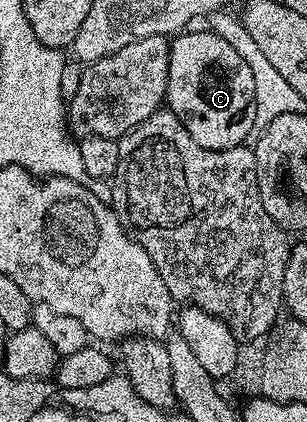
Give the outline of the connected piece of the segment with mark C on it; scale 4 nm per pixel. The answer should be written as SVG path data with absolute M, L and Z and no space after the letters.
M195 29L176 34L167 48L166 106L183 122L189 137L193 137L193 141L197 141L197 145L205 149L220 151L246 144L247 134L253 131L255 121L253 73L249 65L245 65L245 57L241 57L241 53L237 53L237 49L233 49L229 41L206 29L191 30Z

